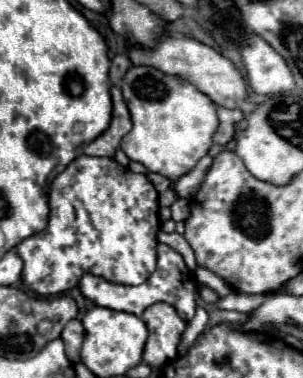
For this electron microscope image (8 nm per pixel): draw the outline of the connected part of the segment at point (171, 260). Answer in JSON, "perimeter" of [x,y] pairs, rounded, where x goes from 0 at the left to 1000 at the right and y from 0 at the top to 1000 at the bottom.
{"perimeter":[[[521,648],[521,706],[515,717],[488,733],[482,749],[469,749],[462,759],[409,759],[409,754],[389,754],[389,749],[366,749],[350,743],[330,730],[277,728],[264,738],[264,770],[277,786],[304,791],[317,807],[330,812],[356,812],[356,817],[376,817],[376,823],[416,823],[416,828],[436,828],[436,833],[469,833],[482,812],[495,812],[502,802],[568,802],[568,812],[581,812],[581,828],[627,849],[640,839],[640,791],[647,791],[647,775],[653,775],[653,749],[634,738],[607,685],[554,648]]]}

